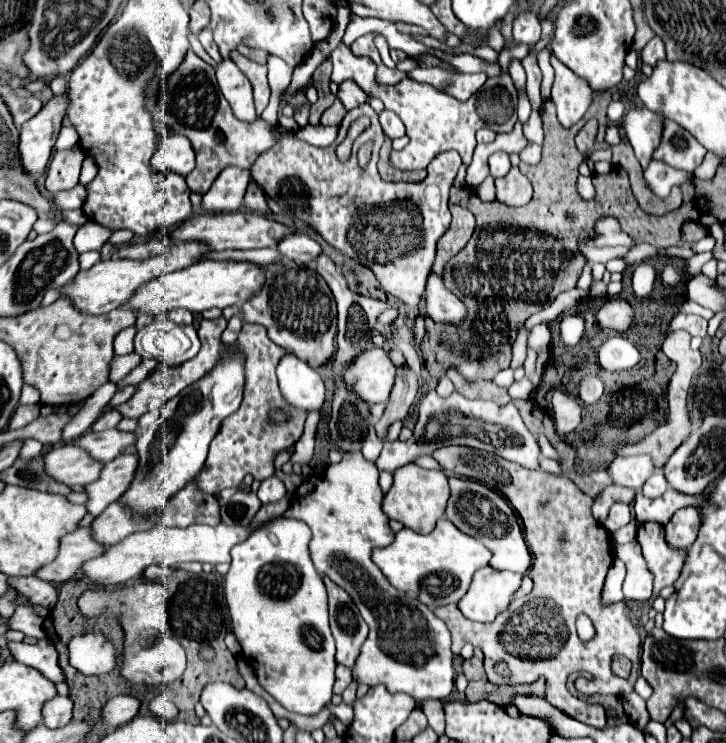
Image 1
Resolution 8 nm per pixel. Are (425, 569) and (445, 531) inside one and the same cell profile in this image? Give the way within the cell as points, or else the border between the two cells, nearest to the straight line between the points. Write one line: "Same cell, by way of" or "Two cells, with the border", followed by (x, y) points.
Same cell, by way of (441, 550)

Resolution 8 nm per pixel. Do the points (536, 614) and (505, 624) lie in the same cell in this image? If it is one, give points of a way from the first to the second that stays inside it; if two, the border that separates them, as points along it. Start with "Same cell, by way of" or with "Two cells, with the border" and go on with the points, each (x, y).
Same cell, by way of (524, 620), (521, 629)

